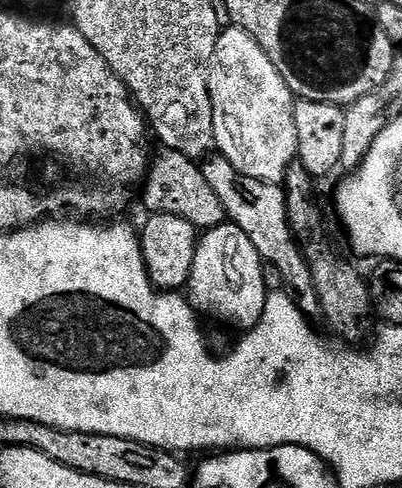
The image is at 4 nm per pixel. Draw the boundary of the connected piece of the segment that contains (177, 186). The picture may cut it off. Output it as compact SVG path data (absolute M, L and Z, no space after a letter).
M161 149L152 156L149 169L145 172L143 188L145 187L146 212L154 215L175 215L191 221L199 229L217 227L226 222L227 216L223 201L219 201L215 189L203 177L201 163L187 157L178 151Z

